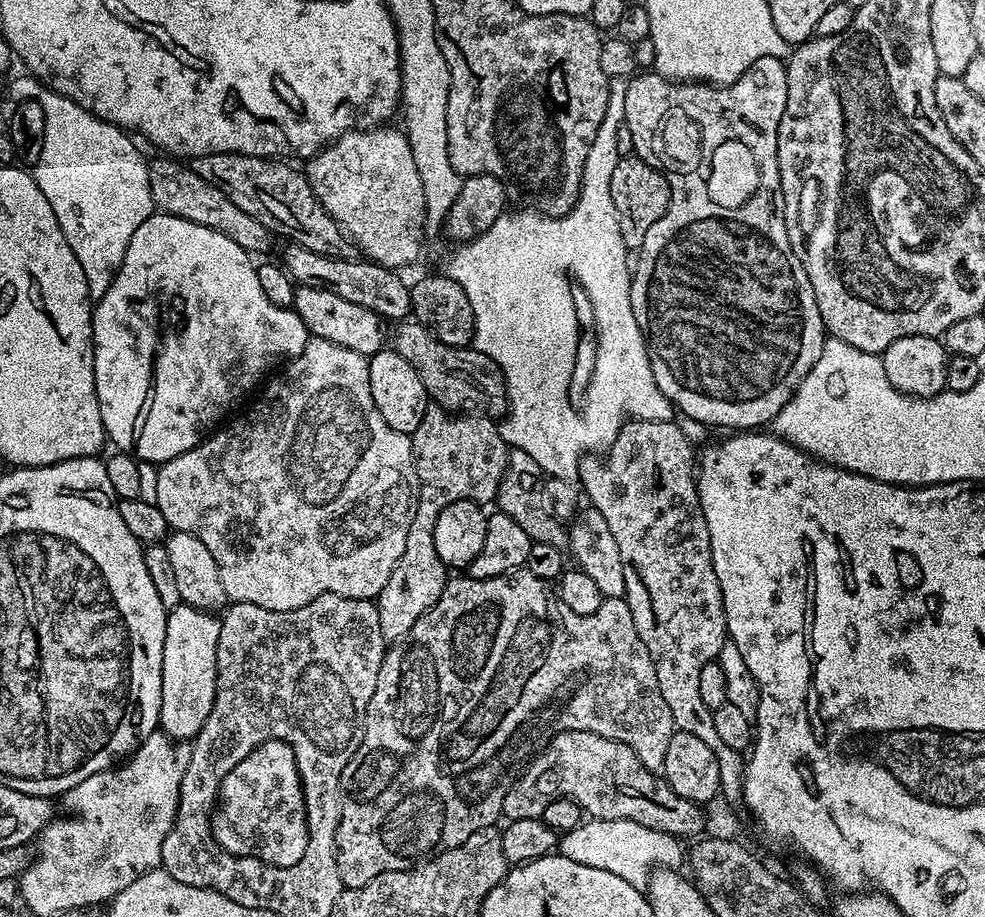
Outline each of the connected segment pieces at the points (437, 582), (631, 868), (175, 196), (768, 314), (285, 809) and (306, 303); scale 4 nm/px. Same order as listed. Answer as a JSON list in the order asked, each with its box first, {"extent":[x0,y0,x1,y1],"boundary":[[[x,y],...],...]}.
[{"extent":[374,406,509,642],"boundary":[[[429,406],[426,414],[422,414],[422,422],[418,422],[418,430],[414,430],[410,435],[412,457],[420,483],[418,506],[414,510],[414,522],[410,522],[410,534],[406,534],[406,550],[402,550],[402,558],[398,566],[394,566],[394,574],[390,574],[390,582],[382,586],[374,601],[382,634],[388,642],[401,640],[410,631],[414,622],[418,622],[418,618],[422,618],[422,614],[426,614],[426,610],[430,610],[434,602],[442,598],[442,590],[450,579],[449,569],[445,568],[442,558],[438,558],[438,550],[434,550],[434,522],[438,522],[438,514],[442,514],[442,510],[446,510],[450,502],[495,501],[502,474],[508,469],[509,445],[501,438],[497,421],[487,414],[453,414],[446,408]]]},{"extent":[558,819,684,889],"boundary":[[[589,819],[581,822],[574,830],[561,835],[558,852],[570,861],[609,870],[635,888],[643,889],[656,868],[679,869],[683,865],[684,850],[681,850],[679,844],[681,843],[675,836],[650,830],[649,827],[630,822],[628,819]]]},{"extent":[148,158,278,254],"boundary":[[[164,158],[168,160],[152,160],[148,166],[148,177],[150,178],[150,194],[152,203],[161,212],[169,212],[172,216],[186,218],[186,222],[194,222],[198,226],[206,226],[210,230],[218,230],[218,234],[226,234],[242,250],[250,254],[256,252],[268,252],[278,243],[277,237],[258,218],[250,218],[246,210],[238,210],[218,186],[210,186],[206,178],[198,178],[194,170],[187,163],[176,158]]]},{"extent":[623,56,826,430],"boundary":[[[773,56],[758,58],[758,62],[754,62],[754,66],[746,70],[746,74],[742,74],[742,78],[723,86],[668,80],[655,70],[642,72],[629,79],[623,123],[630,128],[634,155],[642,162],[654,166],[663,176],[667,176],[672,191],[666,214],[662,214],[662,218],[658,218],[658,222],[650,226],[650,231],[638,249],[637,256],[640,257],[637,260],[635,257],[634,260],[630,290],[634,318],[638,318],[638,326],[646,334],[654,382],[658,390],[666,394],[673,409],[681,417],[694,418],[697,425],[713,424],[716,428],[732,428],[728,430],[763,429],[771,425],[778,410],[782,410],[782,406],[790,402],[798,385],[806,378],[806,374],[810,374],[814,362],[818,362],[818,354],[822,354],[826,339],[822,314],[818,314],[818,302],[814,302],[814,286],[810,286],[810,278],[806,278],[806,270],[802,270],[802,262],[798,262],[790,246],[784,221],[784,199],[778,170],[778,126],[782,122],[782,110],[786,110],[788,70],[785,61]]]},{"extent":[212,740,309,868],"boundary":[[[268,740],[259,744],[221,777],[217,803],[212,813],[212,833],[218,844],[235,856],[250,856],[280,868],[294,866],[294,863],[302,858],[309,841],[308,816],[305,814],[304,791],[301,788],[297,760],[294,758],[293,748],[288,743]]]},{"extent":[292,285,386,356],"boundary":[[[299,285],[294,294],[292,308],[302,318],[309,337],[317,336],[326,342],[334,342],[338,346],[346,346],[346,350],[354,350],[363,356],[373,356],[386,344],[385,321],[374,310],[366,310],[366,306],[354,306],[354,302],[346,302],[346,298],[338,298],[325,288],[311,288]]]}]

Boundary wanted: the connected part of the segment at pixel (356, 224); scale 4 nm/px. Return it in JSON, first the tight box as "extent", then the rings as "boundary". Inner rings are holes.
{"extent":[306,126,426,270],"boundary":[[[377,126],[367,130],[353,130],[344,132],[336,140],[332,141],[327,148],[321,148],[315,156],[307,161],[306,175],[318,202],[340,223],[344,229],[344,235],[356,245],[357,249],[367,259],[375,260],[376,263],[393,270],[404,270],[407,264],[412,264],[420,256],[420,247],[424,244],[424,232],[426,233],[426,194],[422,190],[422,178],[418,178],[418,166],[414,163],[414,154],[408,145],[408,137],[399,127]]]}

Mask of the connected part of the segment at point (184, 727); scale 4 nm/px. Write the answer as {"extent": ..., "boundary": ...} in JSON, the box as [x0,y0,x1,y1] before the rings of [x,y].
{"extent":[159,602,219,741],"boundary":[[[181,602],[168,612],[166,642],[162,646],[162,706],[159,727],[173,741],[191,741],[202,730],[206,718],[210,718],[216,693],[219,633],[219,619],[211,611]]]}

